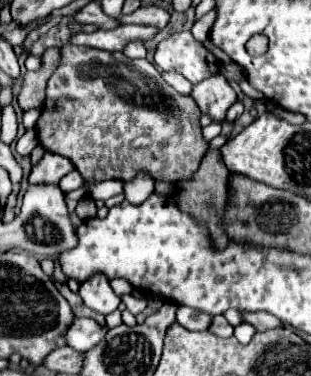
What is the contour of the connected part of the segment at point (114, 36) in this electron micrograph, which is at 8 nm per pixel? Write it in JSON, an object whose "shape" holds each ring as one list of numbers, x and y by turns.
{"shape":[[120,25,116,29,100,29,94,33,76,33,70,43,74,45,86,45,102,51,122,51,126,43,130,41,148,41,158,33,156,27,144,27,144,25]]}

